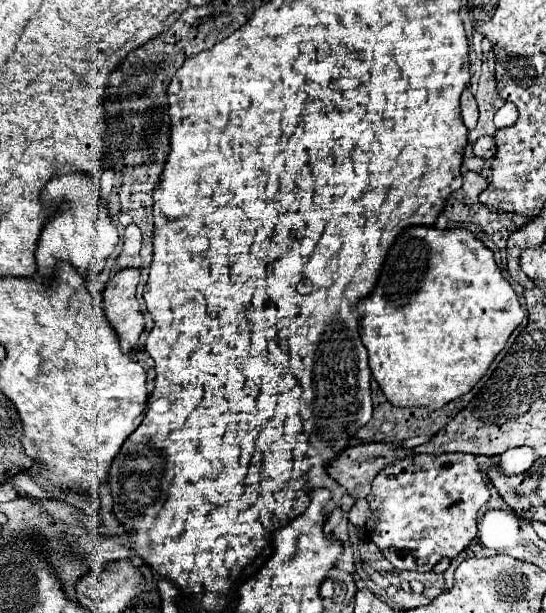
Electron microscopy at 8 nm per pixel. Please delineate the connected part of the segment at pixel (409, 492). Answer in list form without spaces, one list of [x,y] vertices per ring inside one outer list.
[[[409,454],[385,466],[367,496],[373,518],[365,532],[399,570],[429,572],[441,558],[455,558],[477,534],[477,514],[491,498],[487,480],[473,454]]]

